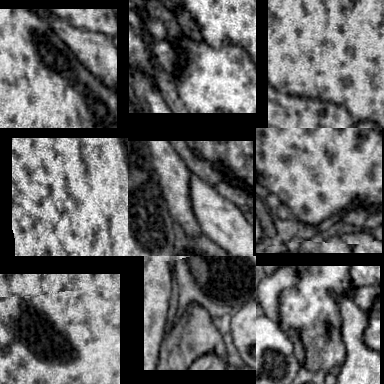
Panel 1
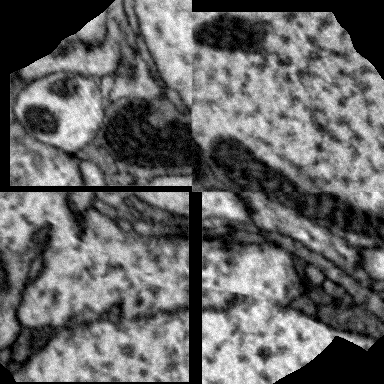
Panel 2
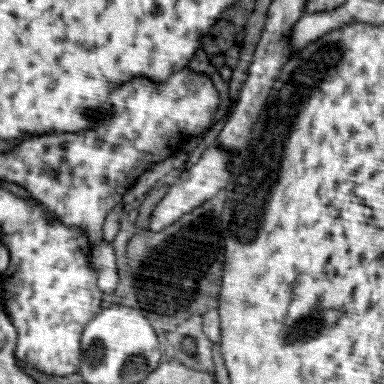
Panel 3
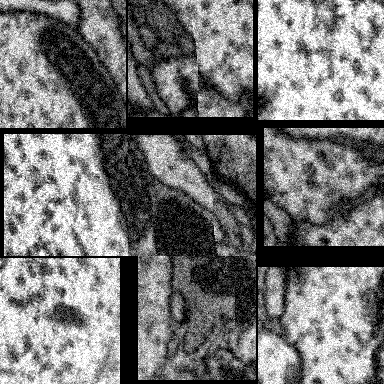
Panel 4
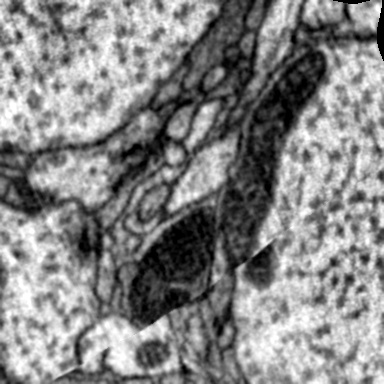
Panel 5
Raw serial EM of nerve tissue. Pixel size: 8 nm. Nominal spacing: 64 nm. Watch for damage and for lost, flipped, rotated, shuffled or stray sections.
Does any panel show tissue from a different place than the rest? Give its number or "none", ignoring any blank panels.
none

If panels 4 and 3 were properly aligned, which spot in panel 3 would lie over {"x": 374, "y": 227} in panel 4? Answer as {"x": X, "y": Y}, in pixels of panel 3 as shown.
{"x": 18, "y": 223}

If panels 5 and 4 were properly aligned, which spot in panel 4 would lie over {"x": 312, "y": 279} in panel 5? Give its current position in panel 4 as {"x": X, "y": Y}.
{"x": 72, "y": 275}

